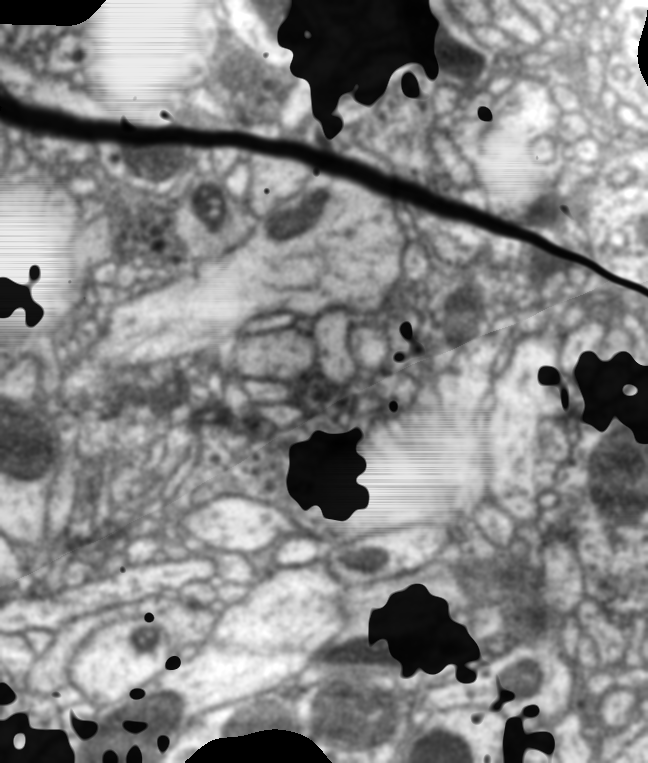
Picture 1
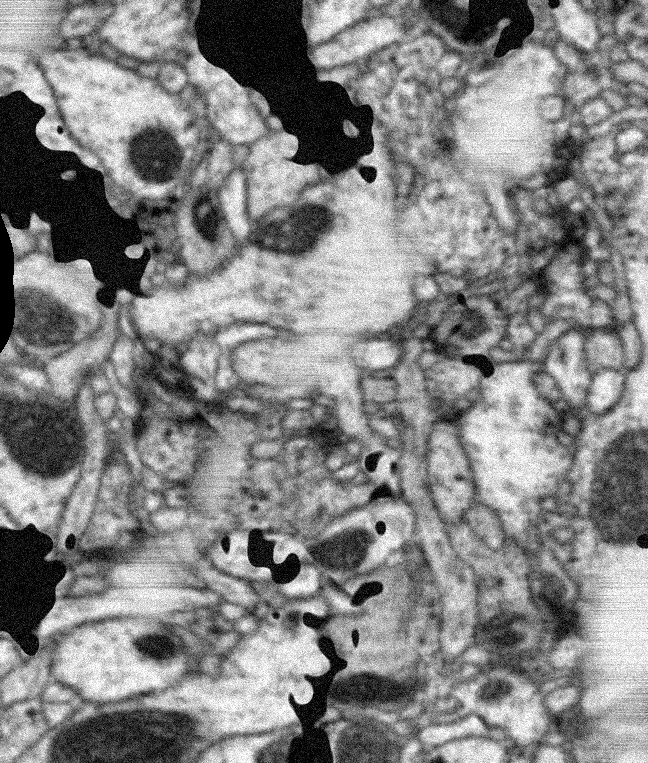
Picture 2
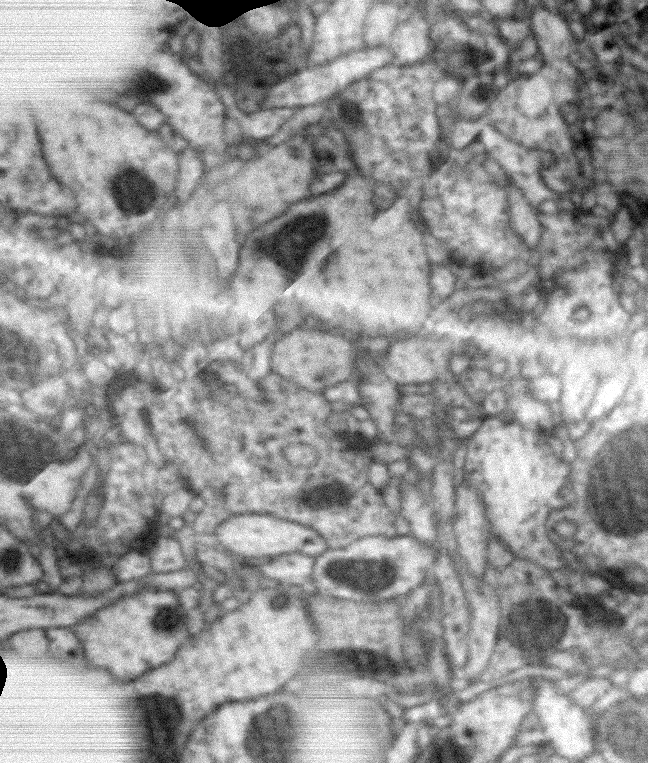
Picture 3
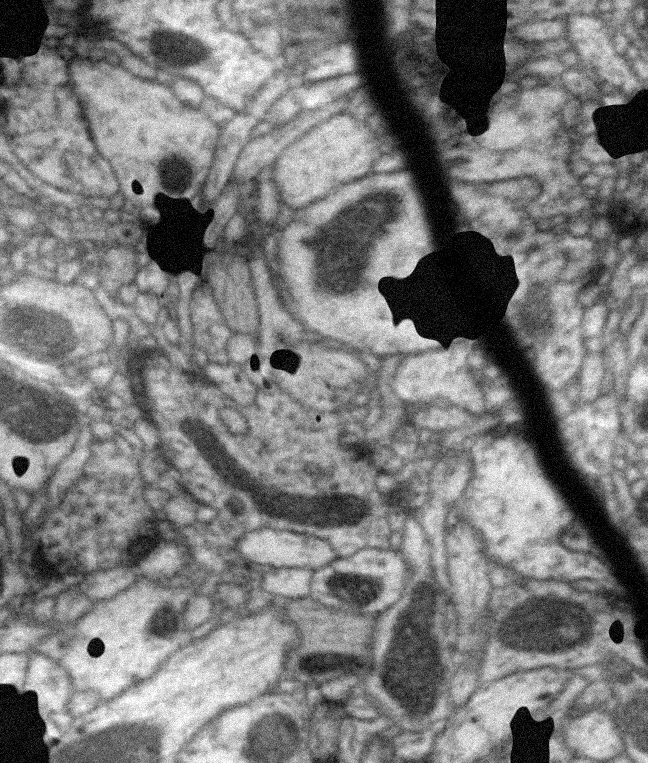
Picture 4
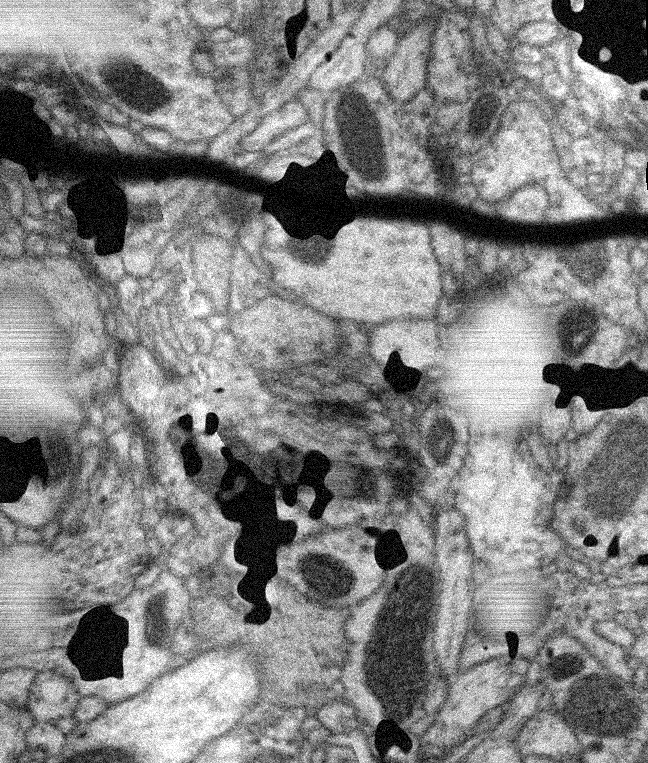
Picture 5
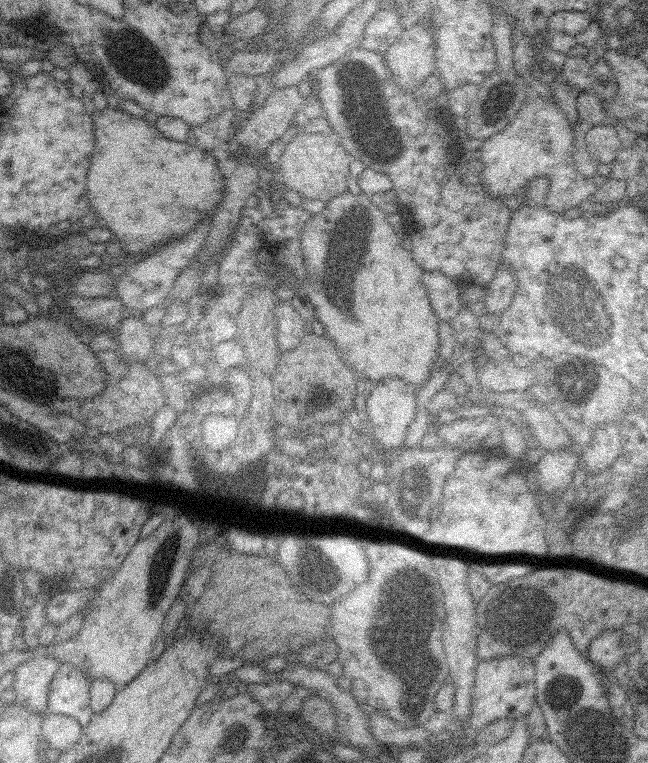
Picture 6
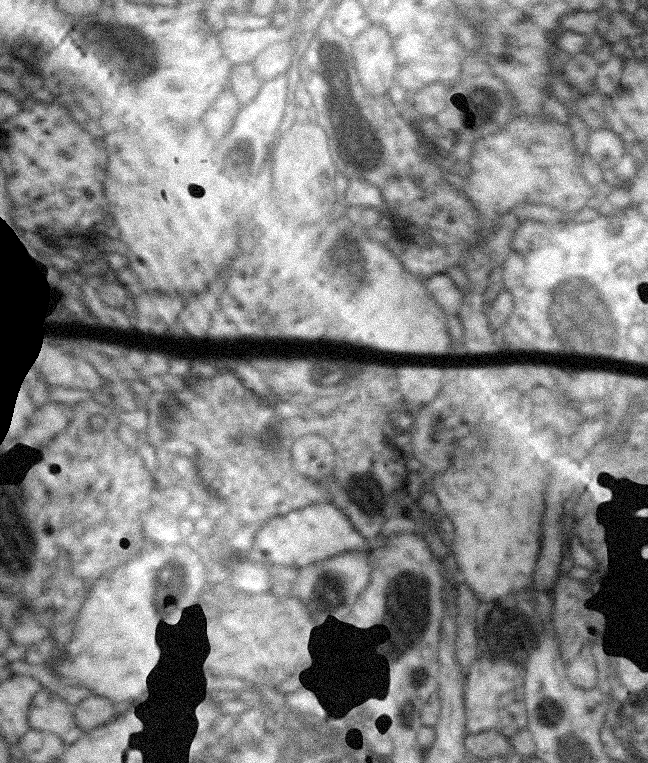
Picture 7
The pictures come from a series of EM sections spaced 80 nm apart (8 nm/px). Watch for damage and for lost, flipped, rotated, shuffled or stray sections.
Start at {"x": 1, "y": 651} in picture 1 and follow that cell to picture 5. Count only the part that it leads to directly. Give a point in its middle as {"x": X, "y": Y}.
{"x": 13, "y": 686}

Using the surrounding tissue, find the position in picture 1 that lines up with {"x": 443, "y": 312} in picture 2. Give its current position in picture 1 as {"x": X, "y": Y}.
{"x": 436, "y": 303}

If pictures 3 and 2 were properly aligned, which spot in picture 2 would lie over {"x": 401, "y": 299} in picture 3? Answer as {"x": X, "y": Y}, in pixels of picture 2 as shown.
{"x": 393, "y": 307}

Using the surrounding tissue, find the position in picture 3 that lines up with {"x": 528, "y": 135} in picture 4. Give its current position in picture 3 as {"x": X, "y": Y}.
{"x": 549, "y": 110}

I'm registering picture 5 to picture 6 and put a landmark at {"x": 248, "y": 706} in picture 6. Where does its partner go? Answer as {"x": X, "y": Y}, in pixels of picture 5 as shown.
{"x": 281, "y": 746}

